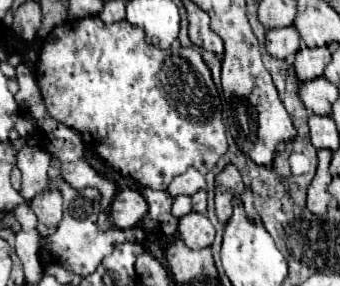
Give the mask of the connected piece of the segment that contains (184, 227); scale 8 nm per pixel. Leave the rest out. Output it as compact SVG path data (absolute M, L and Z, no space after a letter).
M187 213L179 219L179 237L191 249L209 247L215 239L215 227L201 213Z

